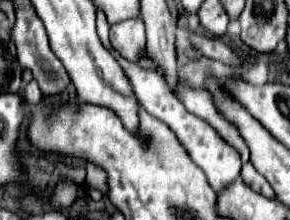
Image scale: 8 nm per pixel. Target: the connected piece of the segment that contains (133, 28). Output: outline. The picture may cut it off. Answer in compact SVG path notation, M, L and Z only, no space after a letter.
M142 18L136 20L122 20L110 26L110 40L112 46L126 58L136 62L138 56L146 48L146 34Z

